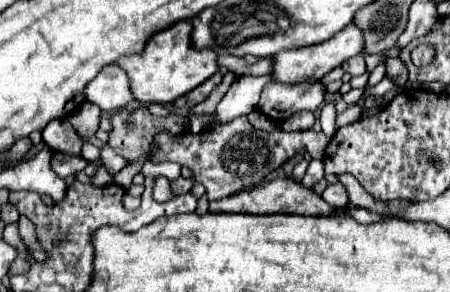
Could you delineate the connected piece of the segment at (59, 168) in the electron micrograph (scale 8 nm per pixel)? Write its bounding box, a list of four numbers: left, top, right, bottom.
[51,152,87,178]

